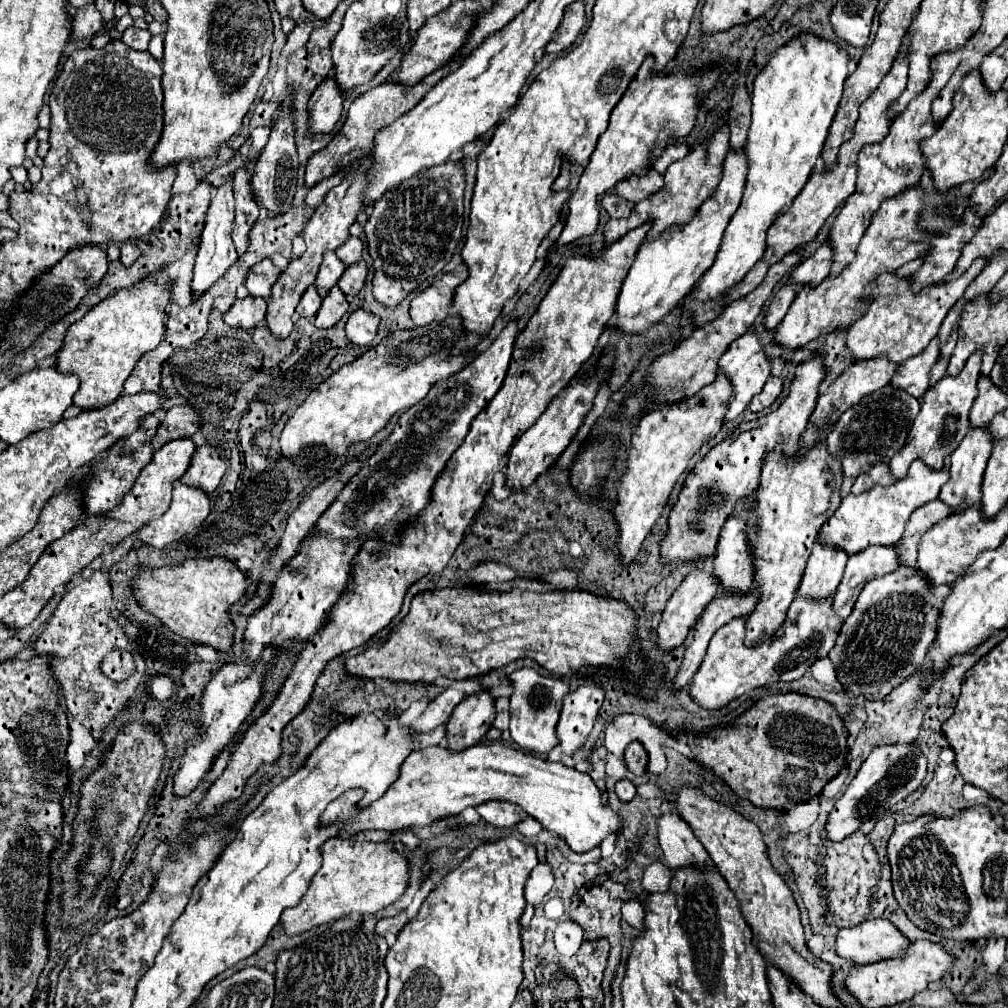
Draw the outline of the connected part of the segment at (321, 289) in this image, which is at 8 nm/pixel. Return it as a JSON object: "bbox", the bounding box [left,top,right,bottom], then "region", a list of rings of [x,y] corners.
{"bbox":[316,252,346,298],"region":[[[334,252],[324,254],[324,262],[322,262],[320,272],[316,276],[316,288],[322,298],[330,292],[332,286],[336,286],[336,282],[344,274],[344,270],[346,270],[346,266],[342,264],[342,260],[338,260],[338,256]]]}

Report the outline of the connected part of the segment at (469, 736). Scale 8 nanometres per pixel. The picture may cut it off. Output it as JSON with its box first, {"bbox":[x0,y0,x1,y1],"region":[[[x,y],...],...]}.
{"bbox":[446,690,496,750],"region":[[[488,690],[466,696],[452,712],[446,724],[446,738],[450,750],[460,750],[478,744],[492,728],[496,716],[494,698]]]}

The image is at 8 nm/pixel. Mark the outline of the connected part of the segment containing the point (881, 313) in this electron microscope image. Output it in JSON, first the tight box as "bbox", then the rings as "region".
{"bbox":[846,260,982,364],"region":[[[974,260],[974,264],[960,278],[946,284],[926,286],[926,290],[922,288],[920,294],[912,294],[908,278],[898,278],[894,272],[878,276],[878,280],[872,284],[872,302],[866,314],[848,328],[846,348],[856,360],[886,356],[894,364],[902,364],[904,360],[920,354],[930,344],[930,340],[938,336],[942,320],[962,298],[968,284],[982,272],[982,268],[982,260]]]}

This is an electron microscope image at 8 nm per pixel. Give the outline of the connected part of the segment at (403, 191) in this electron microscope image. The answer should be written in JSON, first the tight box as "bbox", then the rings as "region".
{"bbox":[364,162,464,306],"region":[[[446,162],[422,170],[374,202],[364,232],[374,260],[374,298],[380,304],[398,306],[418,288],[418,282],[434,280],[450,262],[462,238],[464,186],[462,162]]]}

